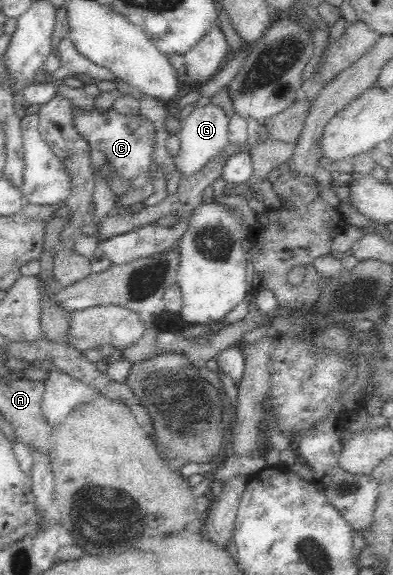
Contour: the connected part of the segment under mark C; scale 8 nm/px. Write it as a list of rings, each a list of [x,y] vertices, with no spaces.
[[[97,108],[93,111],[78,110],[78,130],[92,147],[94,180],[100,178],[108,182],[108,176],[113,174],[113,170],[128,182],[134,182],[140,175],[148,172],[154,161],[156,129],[155,124],[141,114],[126,115],[113,108],[104,112]]]

